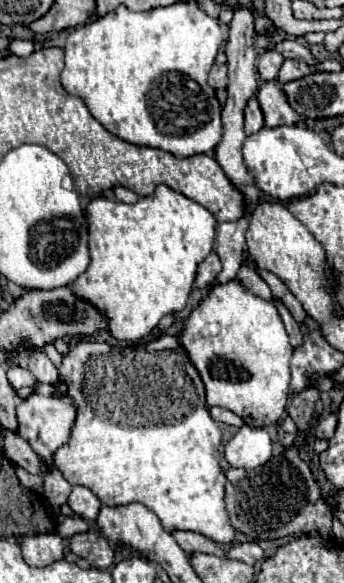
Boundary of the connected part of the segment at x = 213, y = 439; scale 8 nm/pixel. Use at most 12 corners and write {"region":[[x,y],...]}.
{"region":[[164,335],[78,341],[52,461],[228,545],[222,433]]}

